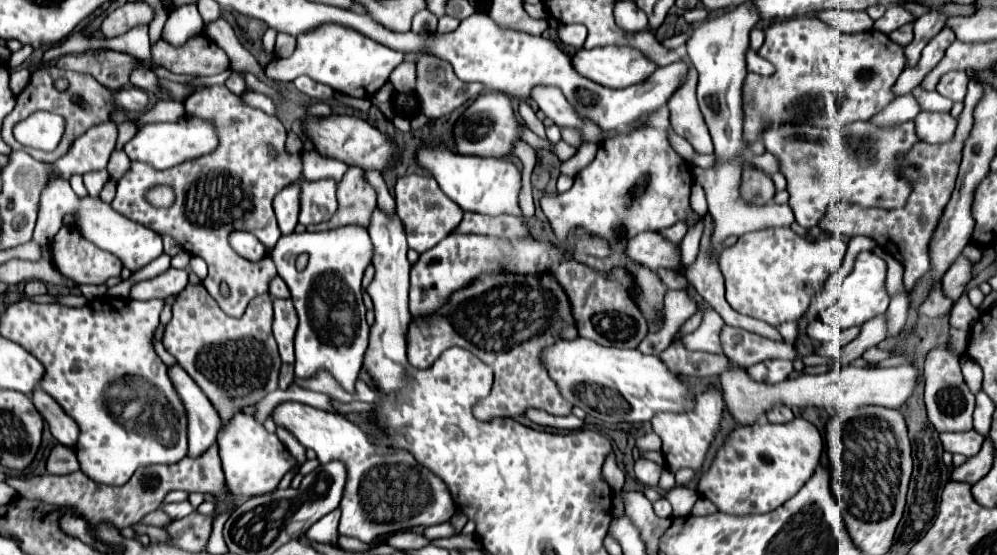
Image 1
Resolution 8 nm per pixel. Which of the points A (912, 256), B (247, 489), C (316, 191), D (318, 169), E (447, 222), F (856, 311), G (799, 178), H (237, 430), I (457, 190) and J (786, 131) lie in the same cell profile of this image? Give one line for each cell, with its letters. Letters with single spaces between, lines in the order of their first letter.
A
B H
C
D
E
F
G J
I

